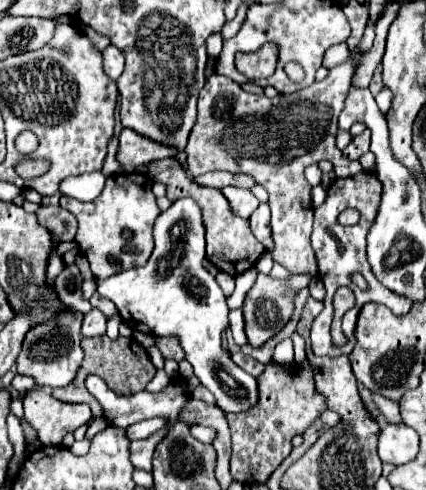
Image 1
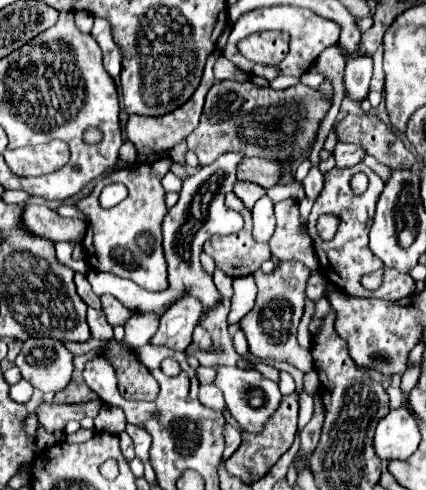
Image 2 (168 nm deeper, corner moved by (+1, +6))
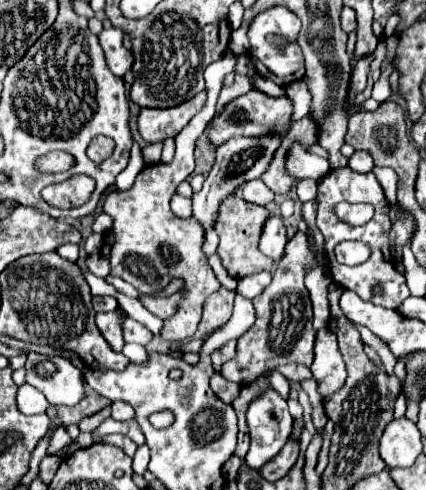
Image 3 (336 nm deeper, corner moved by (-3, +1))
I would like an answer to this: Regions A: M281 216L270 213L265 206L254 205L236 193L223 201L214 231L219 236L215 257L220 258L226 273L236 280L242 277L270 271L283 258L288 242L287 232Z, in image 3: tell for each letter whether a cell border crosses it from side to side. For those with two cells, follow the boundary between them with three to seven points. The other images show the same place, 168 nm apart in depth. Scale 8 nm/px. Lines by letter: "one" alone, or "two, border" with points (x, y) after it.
A: two, border (271, 213), (262, 224), (257, 247), (275, 262)

